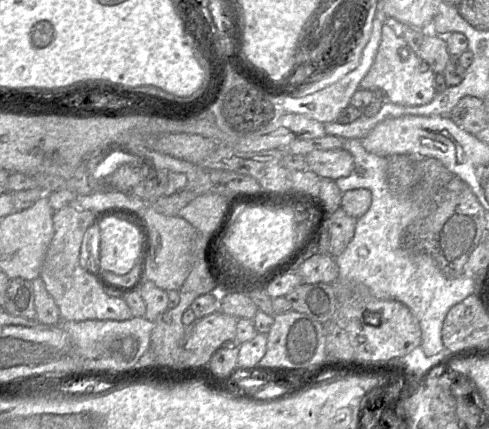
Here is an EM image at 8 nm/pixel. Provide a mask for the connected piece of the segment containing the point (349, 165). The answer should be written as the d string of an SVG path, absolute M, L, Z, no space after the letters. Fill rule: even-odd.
M344 149L315 150L307 154L305 160L309 170L320 178L328 178L333 181L349 176L354 170L353 157Z

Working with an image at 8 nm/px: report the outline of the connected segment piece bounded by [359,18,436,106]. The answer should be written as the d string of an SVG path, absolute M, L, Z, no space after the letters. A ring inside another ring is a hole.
M388 20L381 31L381 41L374 62L360 82L360 89L383 91L391 103L403 106L421 106L430 103L436 92L435 74L399 35L399 28Z

